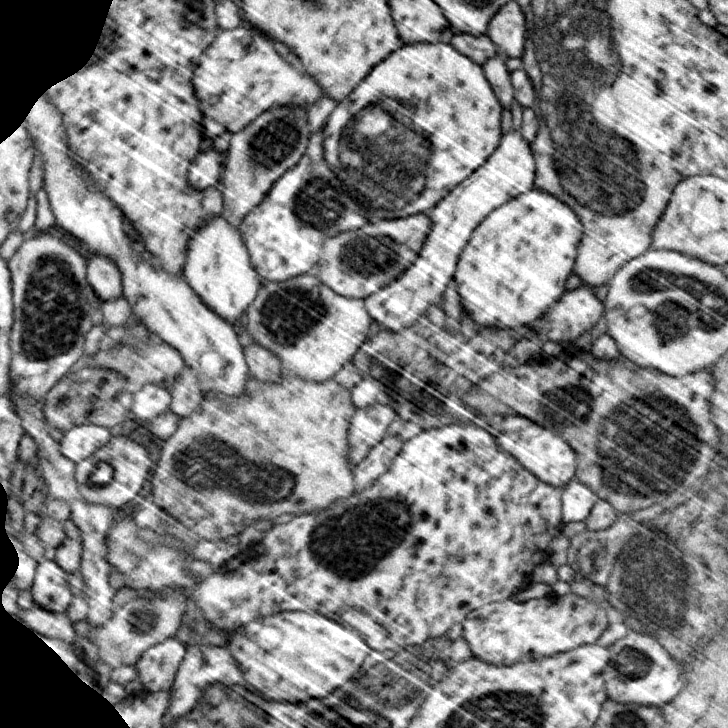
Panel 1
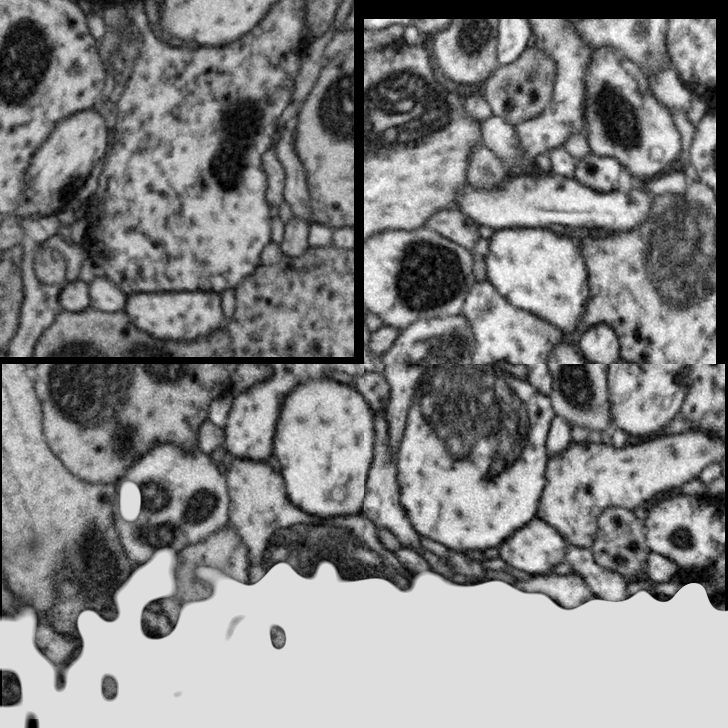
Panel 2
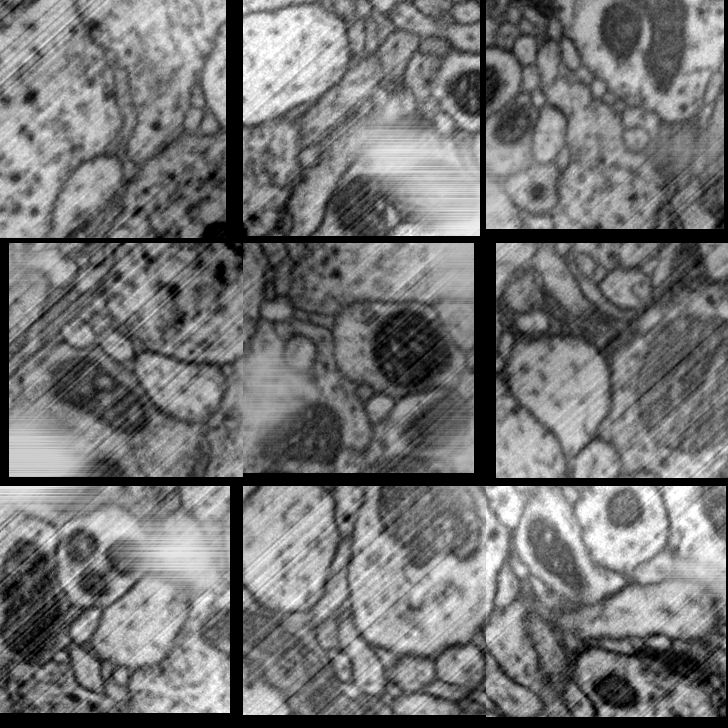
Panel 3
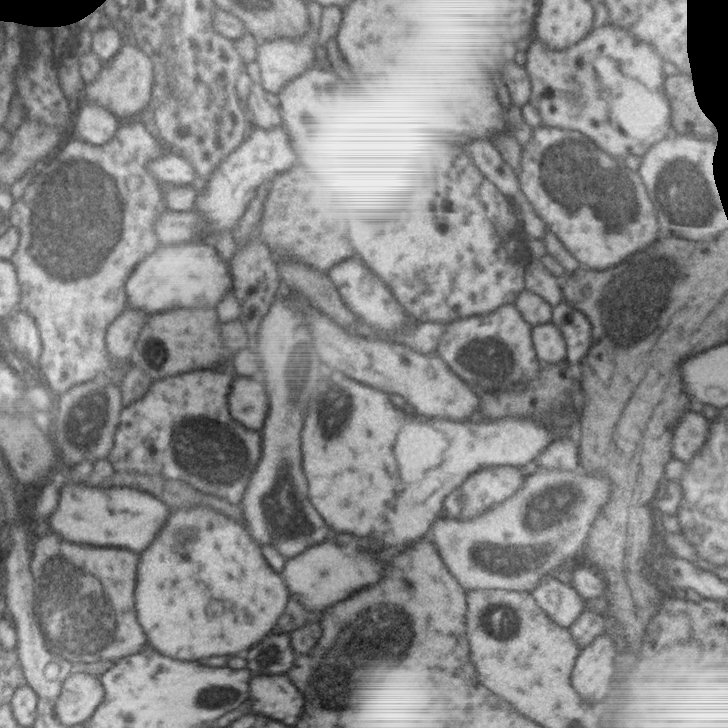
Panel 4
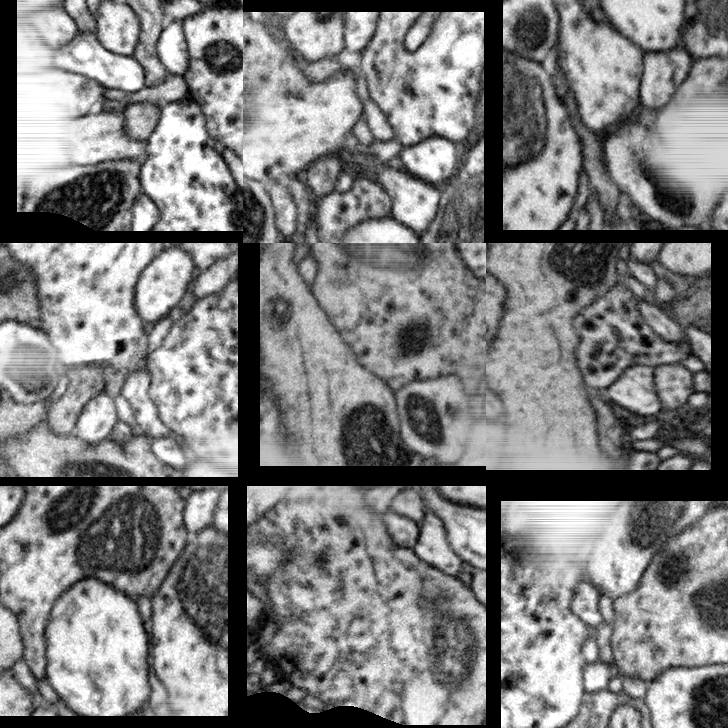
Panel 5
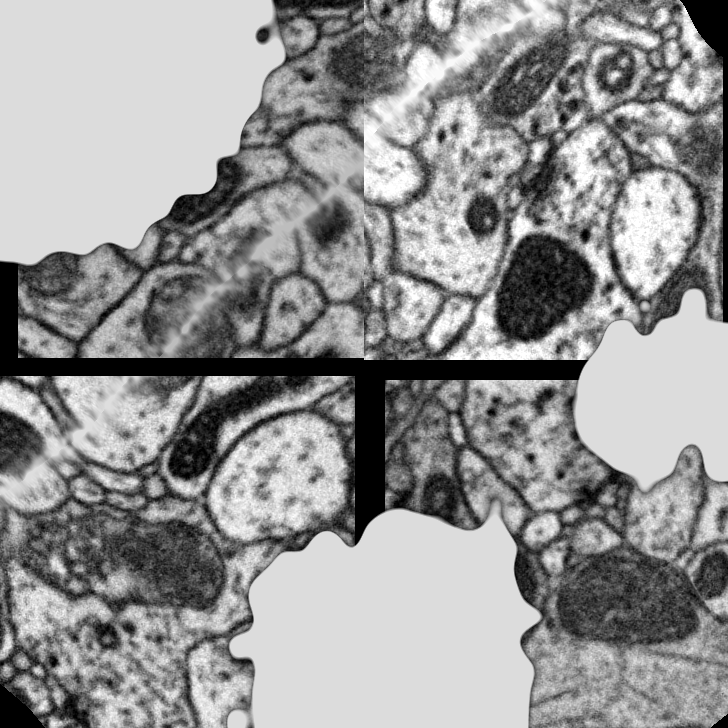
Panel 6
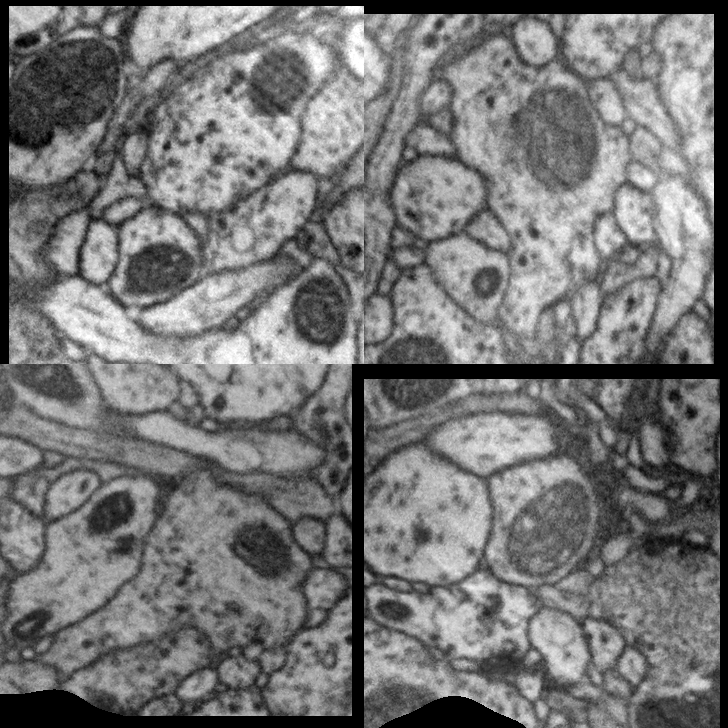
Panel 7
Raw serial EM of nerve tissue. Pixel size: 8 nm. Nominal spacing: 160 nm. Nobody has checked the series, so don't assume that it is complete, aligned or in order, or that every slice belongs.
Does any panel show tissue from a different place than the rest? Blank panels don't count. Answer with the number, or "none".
none

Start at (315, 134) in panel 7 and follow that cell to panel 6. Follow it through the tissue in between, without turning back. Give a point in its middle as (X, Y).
(462, 151)

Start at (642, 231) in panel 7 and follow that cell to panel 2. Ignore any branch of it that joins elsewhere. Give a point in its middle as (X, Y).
(600, 173)

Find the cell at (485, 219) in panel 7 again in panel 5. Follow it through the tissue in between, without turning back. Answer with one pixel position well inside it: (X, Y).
(667, 187)

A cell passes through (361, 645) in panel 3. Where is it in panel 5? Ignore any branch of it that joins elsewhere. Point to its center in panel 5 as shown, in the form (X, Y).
(433, 547)

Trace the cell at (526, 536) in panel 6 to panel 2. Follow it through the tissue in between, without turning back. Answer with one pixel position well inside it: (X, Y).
(105, 295)

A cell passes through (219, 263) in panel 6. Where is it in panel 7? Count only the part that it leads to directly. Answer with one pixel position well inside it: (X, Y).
(438, 353)

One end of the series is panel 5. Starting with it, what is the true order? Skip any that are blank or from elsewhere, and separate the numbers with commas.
5, 3, 2, 1, 6, 4, 7

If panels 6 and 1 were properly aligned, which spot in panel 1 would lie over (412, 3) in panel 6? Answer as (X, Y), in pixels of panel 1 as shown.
(83, 411)

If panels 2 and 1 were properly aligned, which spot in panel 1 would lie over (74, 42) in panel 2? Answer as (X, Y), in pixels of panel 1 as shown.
(427, 711)

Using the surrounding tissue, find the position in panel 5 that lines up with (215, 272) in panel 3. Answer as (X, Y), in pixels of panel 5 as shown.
(519, 643)

